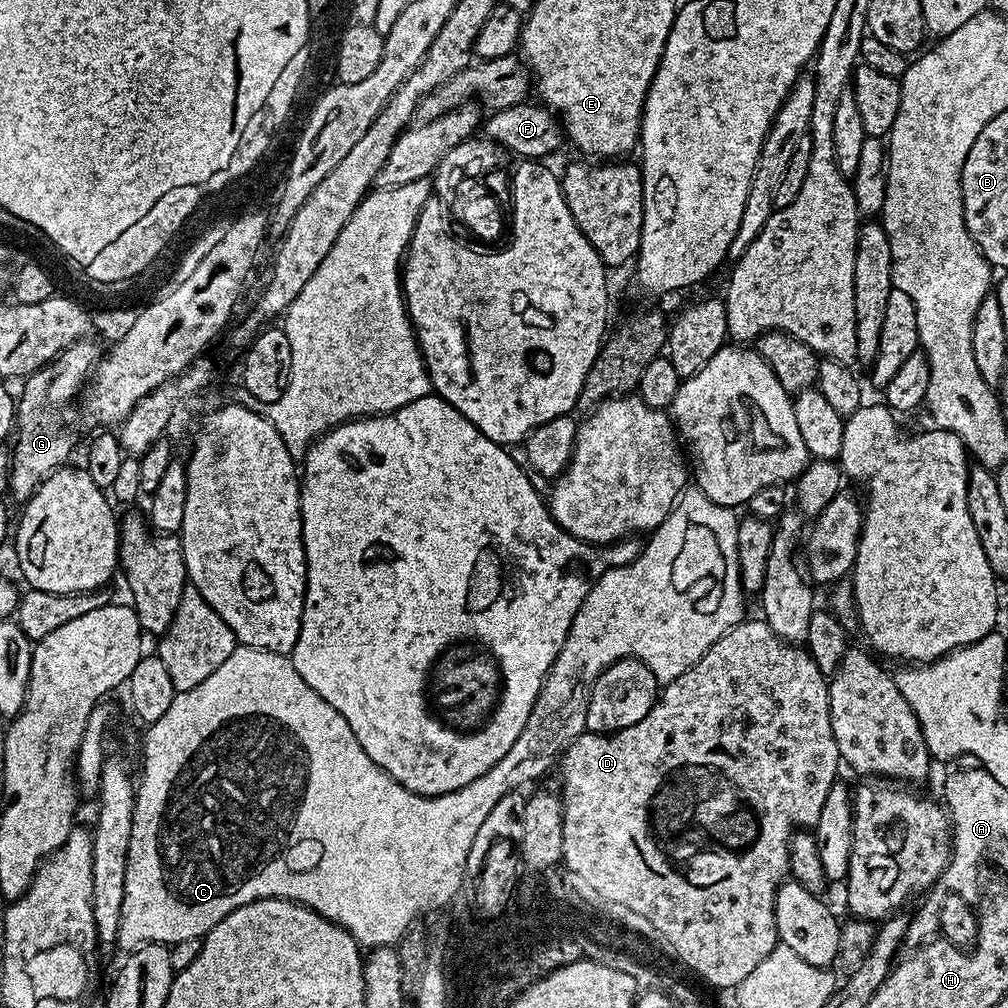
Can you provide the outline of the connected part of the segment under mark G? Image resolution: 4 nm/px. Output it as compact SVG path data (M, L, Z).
M85 338L74 342L69 348L63 348L61 352L44 368L32 373L23 381L24 389L18 392L16 404L16 423L14 425L14 441L16 445L10 448L10 475L8 477L7 491L19 502L27 502L38 490L38 486L50 473L58 468L63 468L69 463L72 456L72 447L76 444L76 436L64 425L64 419L68 416L68 407L73 407L74 401L79 397L86 381L91 377L95 367L102 359L102 348Z

